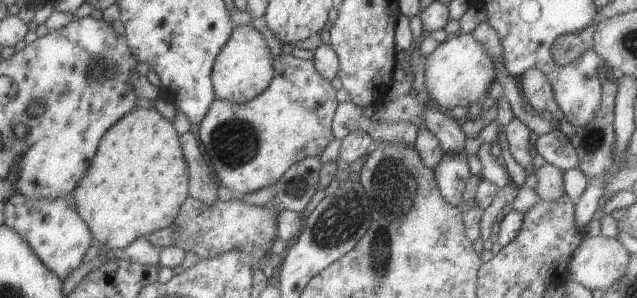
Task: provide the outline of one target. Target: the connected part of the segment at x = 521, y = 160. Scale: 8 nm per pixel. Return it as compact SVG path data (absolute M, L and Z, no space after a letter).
M513 117L507 125L501 125L499 130L506 137L512 159L524 171L532 170L532 143L529 143L529 137L532 136L532 133L531 129L527 127L526 122Z

